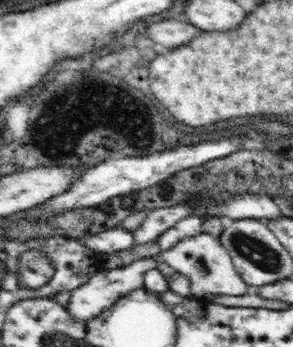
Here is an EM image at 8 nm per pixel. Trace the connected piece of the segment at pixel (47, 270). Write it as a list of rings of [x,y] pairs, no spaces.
[[[26,252],[20,254],[18,258],[19,282],[21,288],[42,288],[44,284],[48,284],[54,276],[56,269],[49,262],[49,256],[45,256],[43,252]]]

